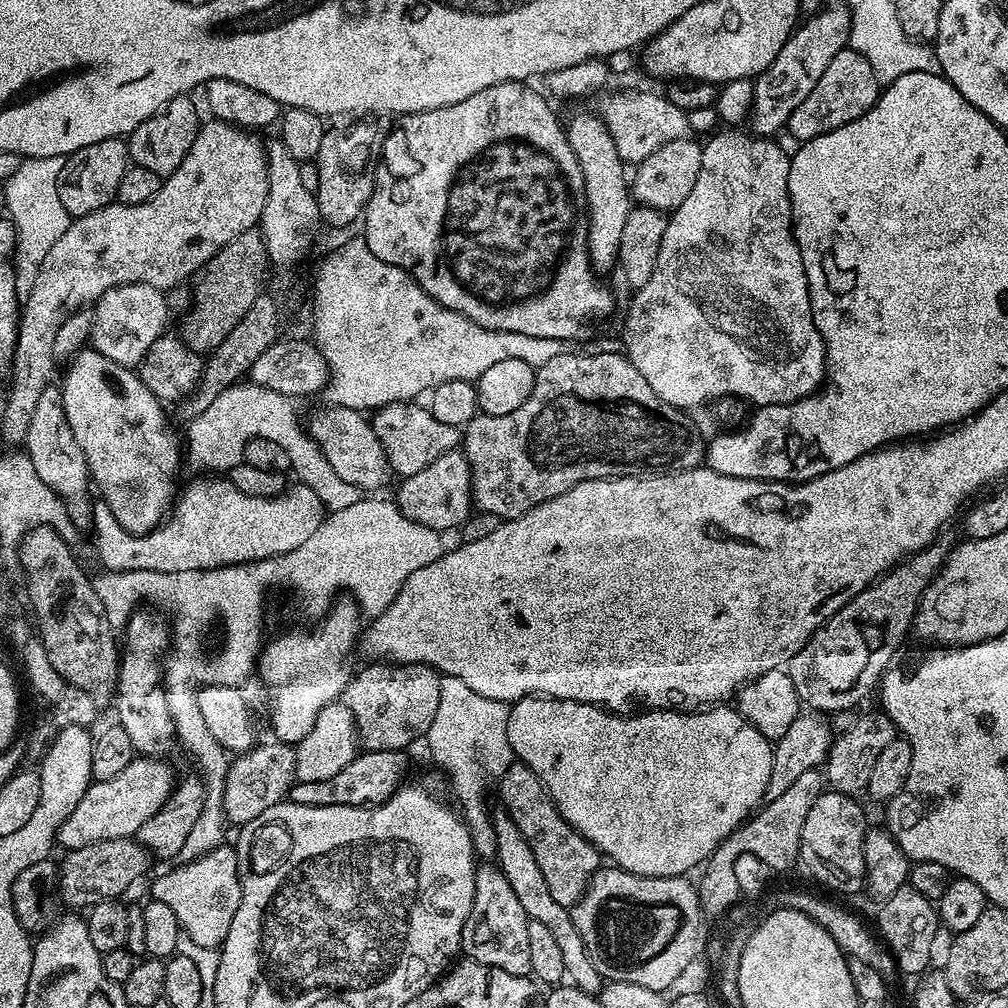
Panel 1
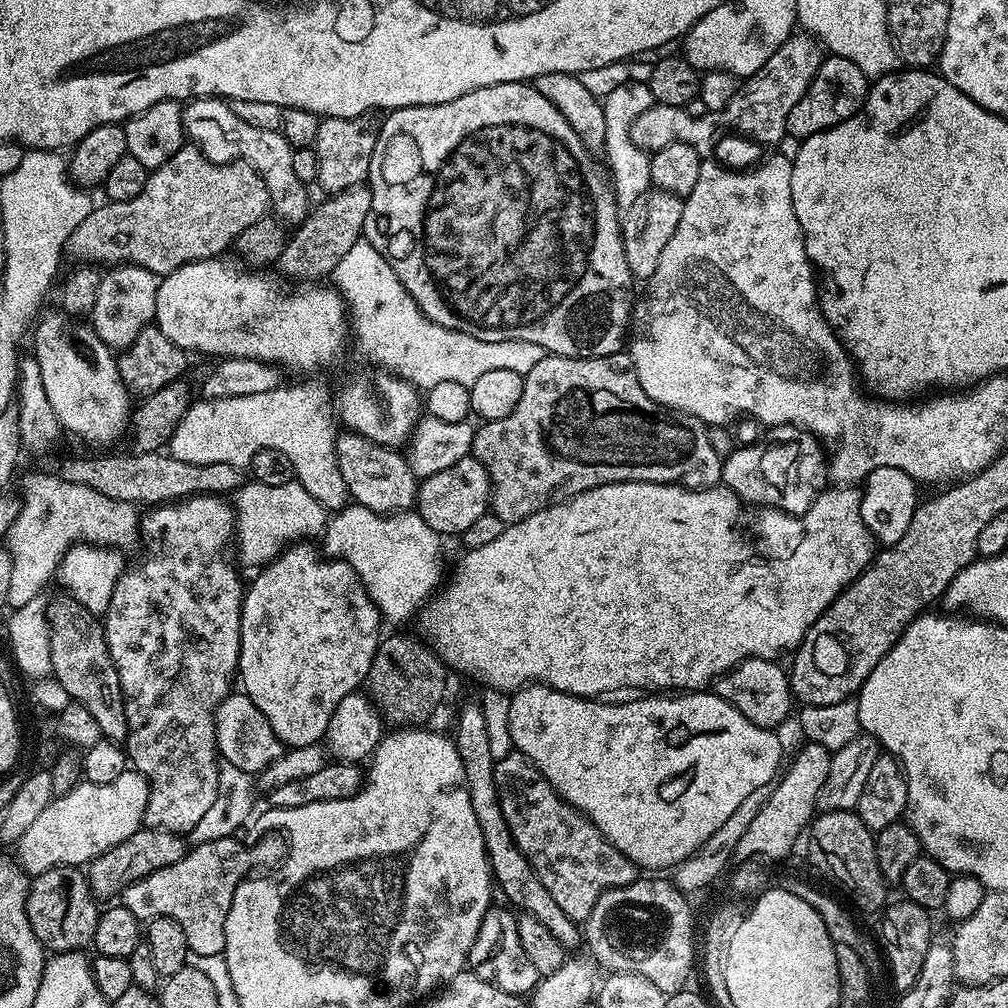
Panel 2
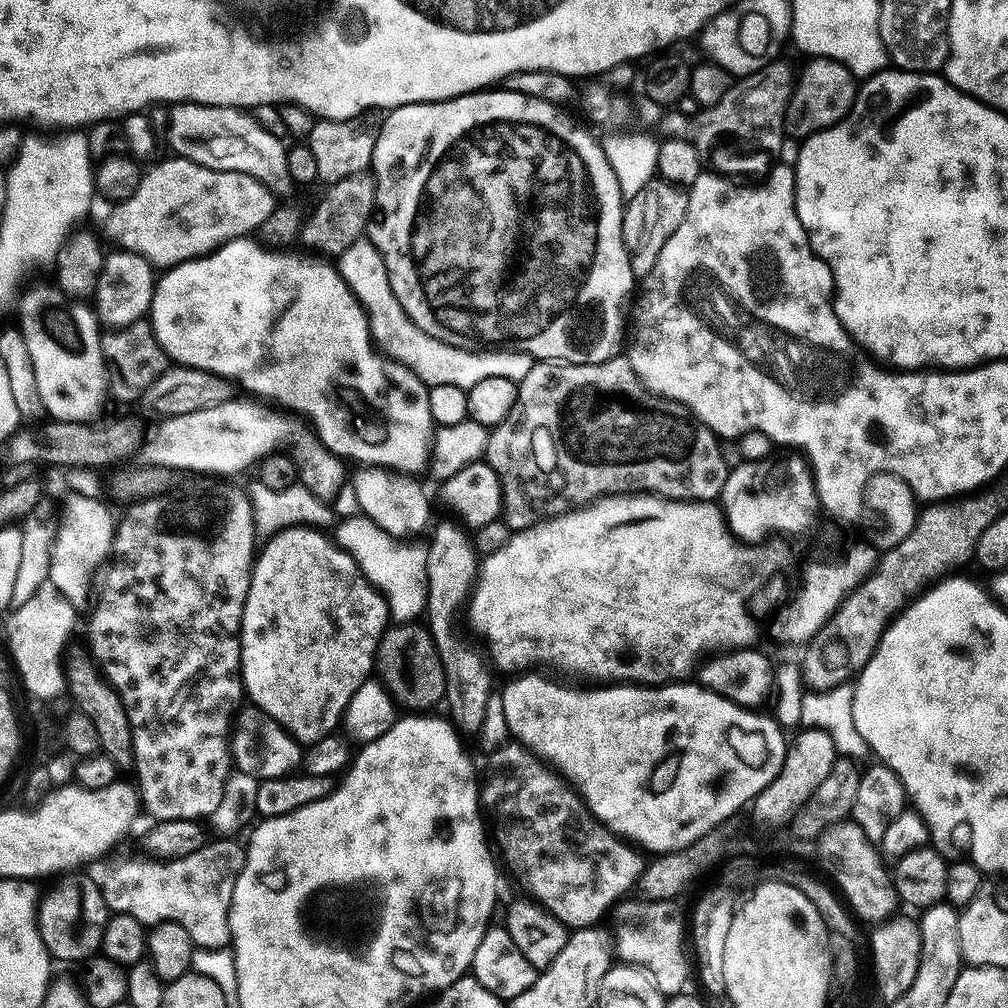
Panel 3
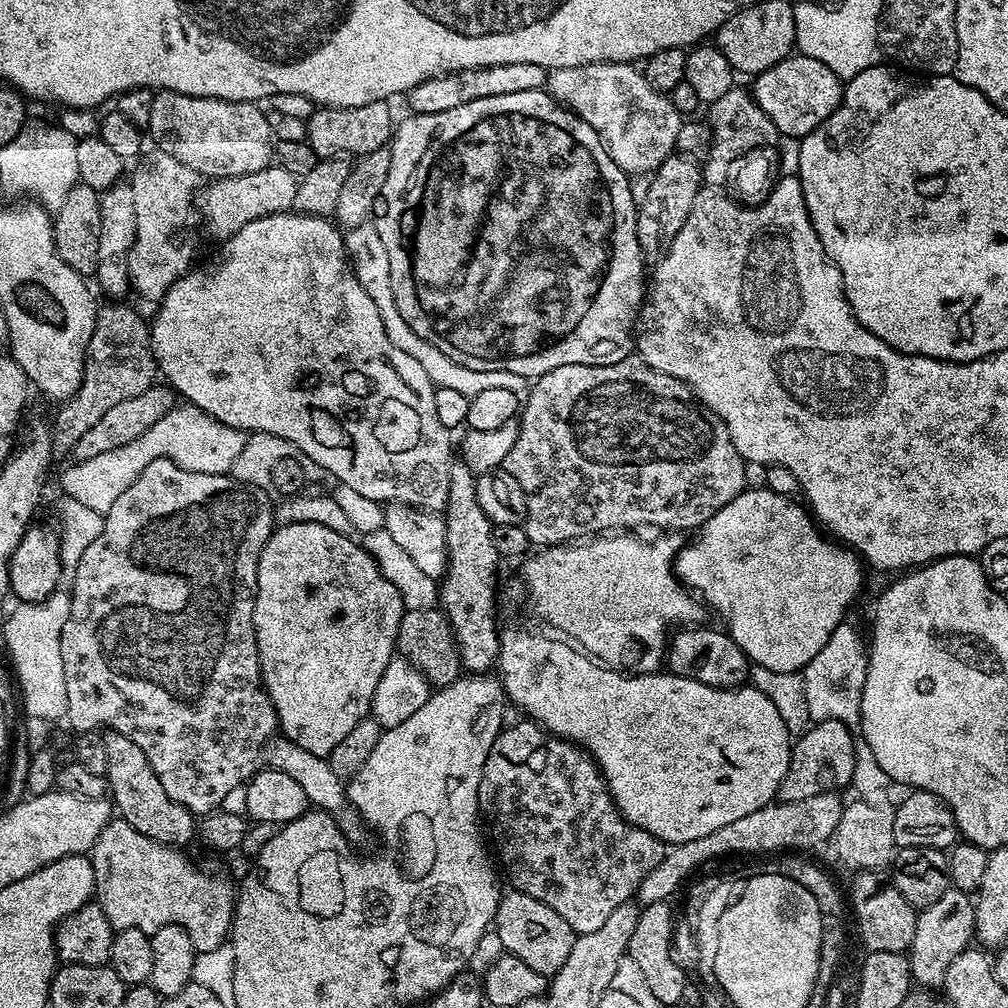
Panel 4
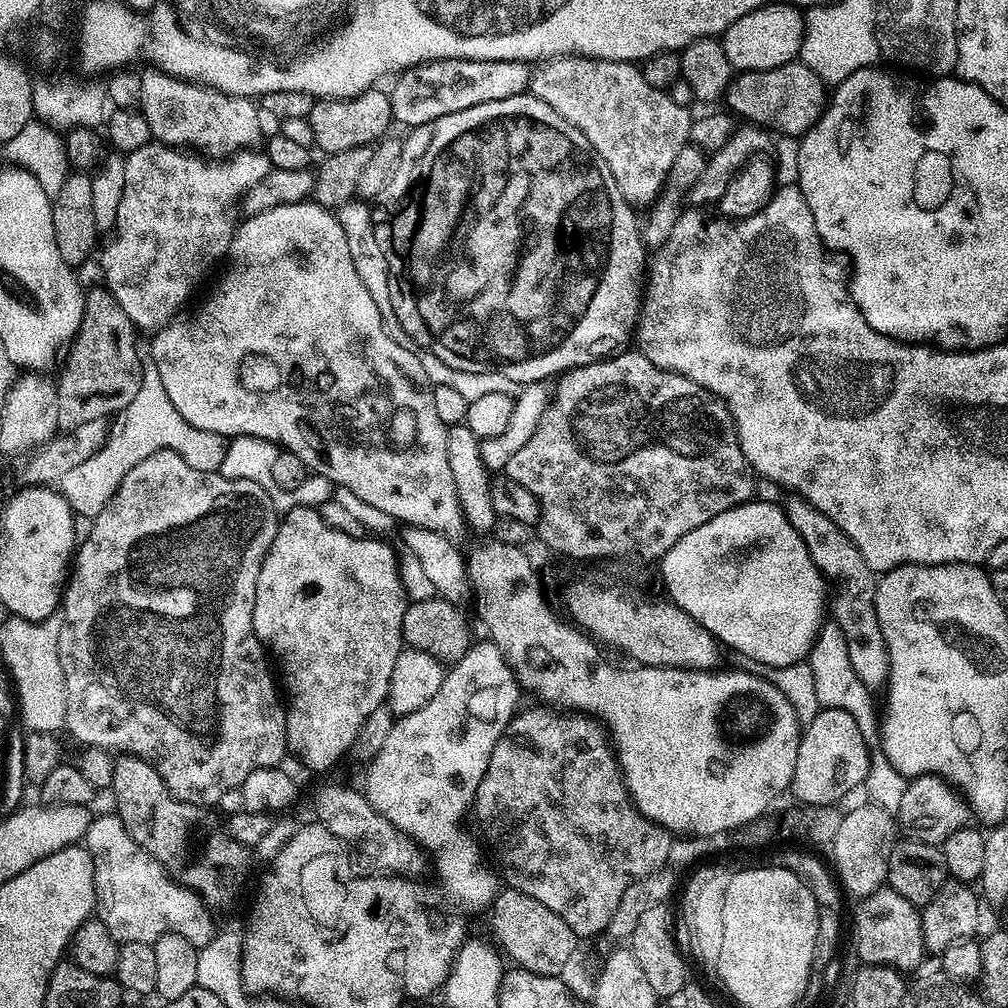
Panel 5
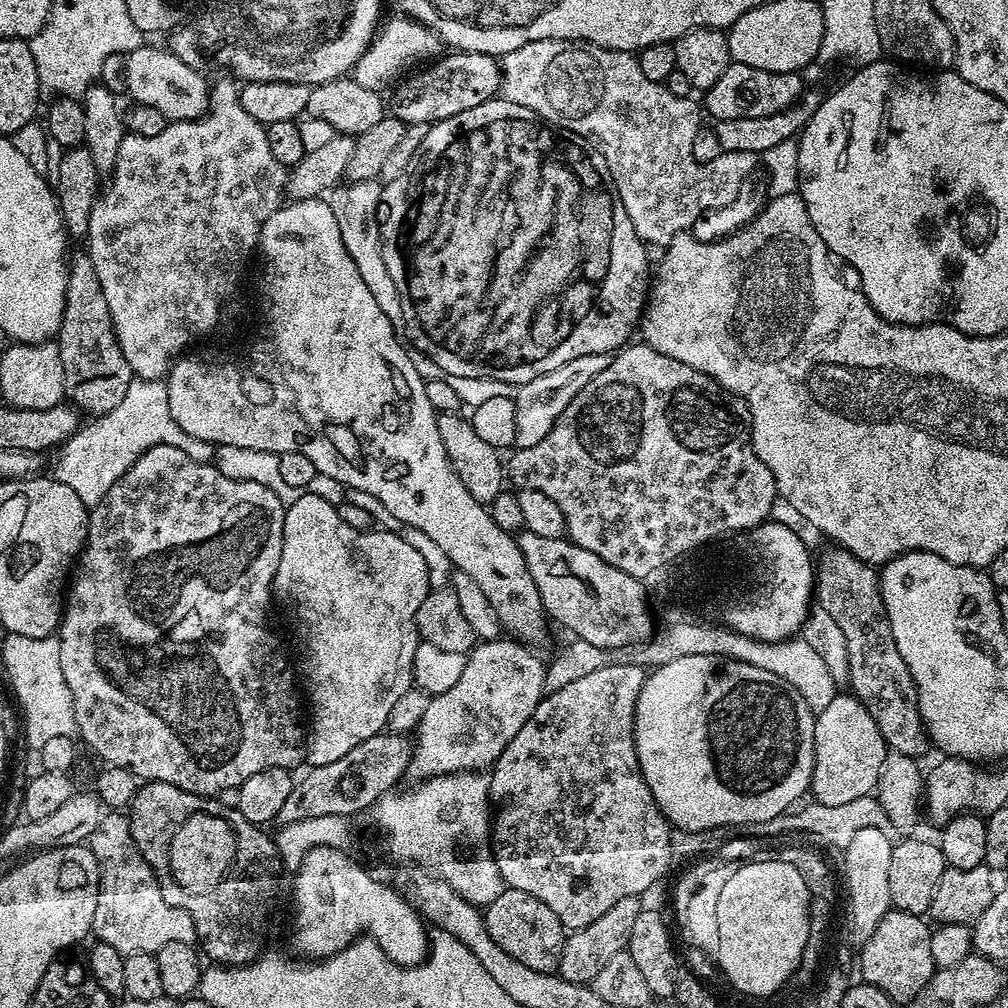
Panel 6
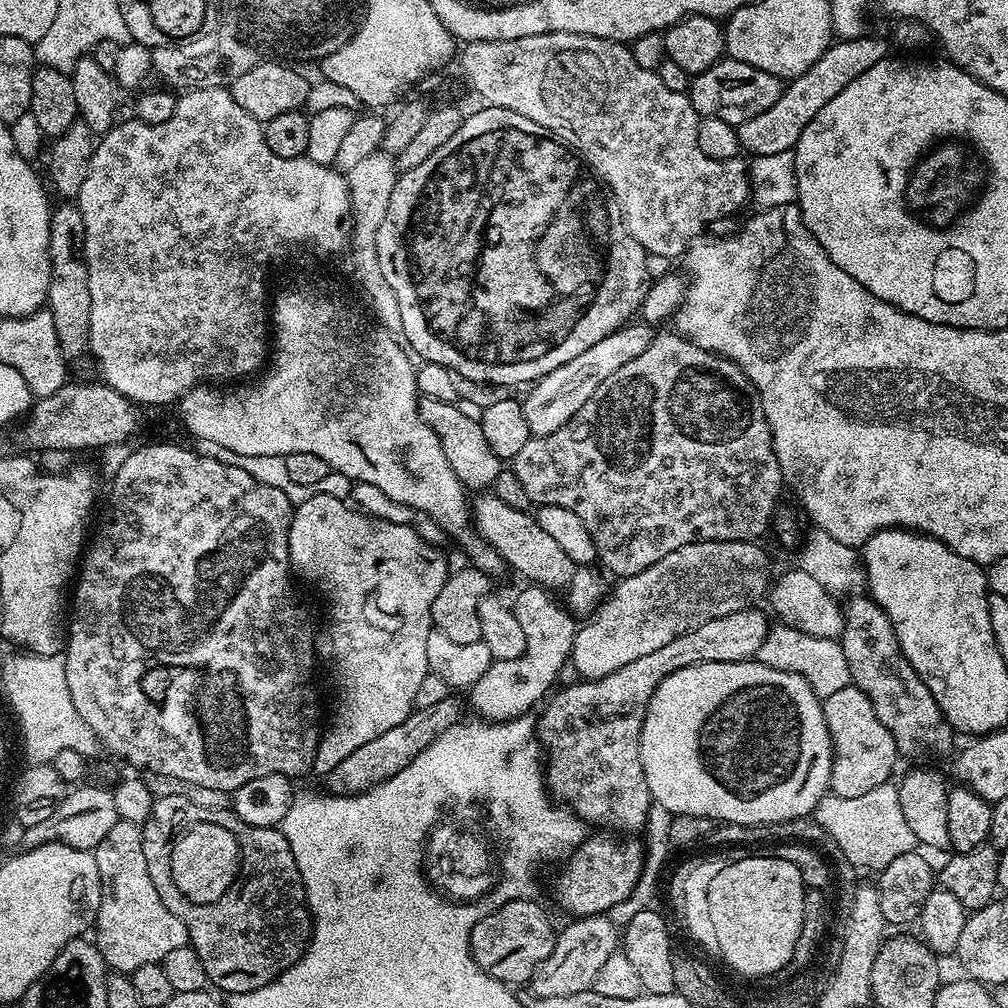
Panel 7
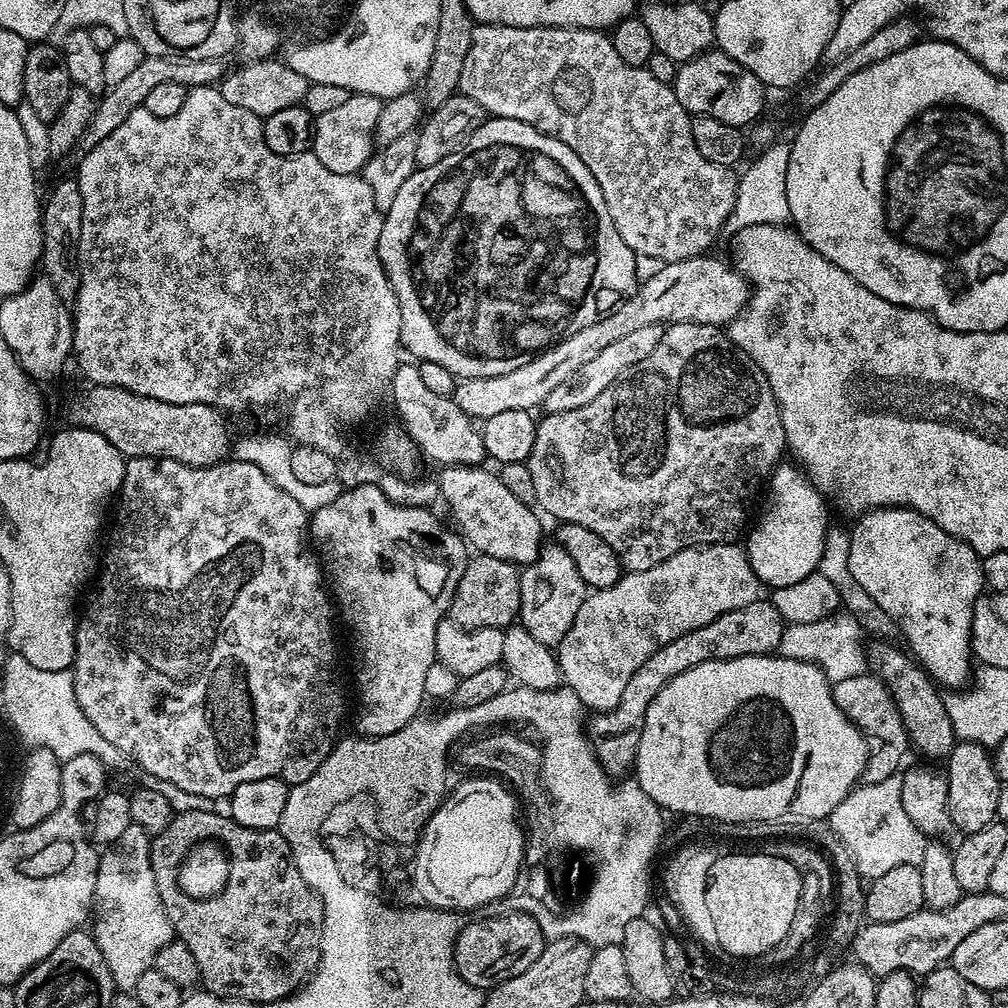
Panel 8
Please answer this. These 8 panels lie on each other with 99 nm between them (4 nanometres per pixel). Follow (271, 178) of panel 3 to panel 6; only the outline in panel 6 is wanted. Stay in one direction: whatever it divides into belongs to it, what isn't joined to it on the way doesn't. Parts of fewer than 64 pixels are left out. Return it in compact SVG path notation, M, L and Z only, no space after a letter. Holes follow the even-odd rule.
M143 46L127 53L124 86L135 103L154 106L169 122L199 120L208 111L209 81L204 81L203 74L195 72L182 57L160 48Z

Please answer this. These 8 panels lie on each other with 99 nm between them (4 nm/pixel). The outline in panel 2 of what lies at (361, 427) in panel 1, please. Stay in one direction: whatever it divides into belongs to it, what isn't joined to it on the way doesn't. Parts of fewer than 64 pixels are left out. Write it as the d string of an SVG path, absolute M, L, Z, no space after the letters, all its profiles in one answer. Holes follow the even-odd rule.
M343 434L344 436L335 437L334 451L336 453L336 461L338 462L338 470L342 470L342 478L348 487L348 495L353 501L362 506L366 506L375 512L385 514L399 514L409 511L416 503L416 490L418 481L416 475L412 473L412 468L408 464L407 459L403 455L400 456L393 447L376 444L373 440L368 440L364 436L355 434Z

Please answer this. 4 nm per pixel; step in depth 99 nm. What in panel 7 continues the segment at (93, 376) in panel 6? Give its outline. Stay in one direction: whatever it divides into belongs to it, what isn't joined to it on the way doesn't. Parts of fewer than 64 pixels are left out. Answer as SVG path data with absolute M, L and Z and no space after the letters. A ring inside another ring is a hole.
M60 202L52 208L50 218L50 286L48 287L47 311L54 318L54 330L58 330L58 342L65 361L73 362L80 355L88 352L88 335L90 334L90 274L84 261L84 239L86 238L86 222L82 222L79 203Z

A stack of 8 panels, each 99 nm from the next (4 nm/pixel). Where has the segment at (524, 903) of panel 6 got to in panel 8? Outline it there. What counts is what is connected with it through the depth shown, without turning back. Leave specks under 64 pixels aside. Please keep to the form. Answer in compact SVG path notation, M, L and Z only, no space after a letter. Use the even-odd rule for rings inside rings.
M505 912L502 916L487 916L484 920L471 920L456 935L452 961L460 979L481 990L491 989L503 980L522 974L542 954L546 943L538 922L527 912Z

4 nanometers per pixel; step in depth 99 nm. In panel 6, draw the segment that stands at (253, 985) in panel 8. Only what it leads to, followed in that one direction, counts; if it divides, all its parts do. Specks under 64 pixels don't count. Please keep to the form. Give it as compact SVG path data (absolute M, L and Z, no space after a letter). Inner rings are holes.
M150 780L141 783L136 789L131 804L126 809L130 834L134 838L134 846L138 846L138 854L146 858L150 870L154 870L158 886L162 890L162 898L170 902L178 910L186 910L190 918L194 918L194 930L198 948L209 961L220 966L239 966L241 964L251 964L253 960L261 955L260 943L264 936L260 931L264 928L264 919L268 916L268 907L272 904L272 899L276 896L276 891L280 888L280 875L284 872L284 860L280 857L280 848L267 836L265 829L259 824L251 822L240 813L238 809L230 809L222 806L218 798L208 798L195 796L178 786L170 786L170 782L158 782ZM195 812L205 812L216 818L222 818L229 824L230 830L236 835L236 855L234 861L234 873L236 880L225 879L222 886L209 889L208 892L188 892L182 886L176 884L171 874L170 854L171 838L175 834L176 828L182 826Z

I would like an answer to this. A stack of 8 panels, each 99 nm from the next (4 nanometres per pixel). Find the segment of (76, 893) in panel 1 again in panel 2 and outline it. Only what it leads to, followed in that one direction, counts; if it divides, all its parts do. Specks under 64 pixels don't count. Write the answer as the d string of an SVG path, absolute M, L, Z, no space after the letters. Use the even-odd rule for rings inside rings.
M141 826L137 832L130 834L130 838L126 838L126 842L118 842L118 846L106 850L97 860L87 865L86 875L92 895L101 901L111 896L119 897L135 880L146 878L166 866L174 866L174 862L183 858L188 850L189 845L181 833Z

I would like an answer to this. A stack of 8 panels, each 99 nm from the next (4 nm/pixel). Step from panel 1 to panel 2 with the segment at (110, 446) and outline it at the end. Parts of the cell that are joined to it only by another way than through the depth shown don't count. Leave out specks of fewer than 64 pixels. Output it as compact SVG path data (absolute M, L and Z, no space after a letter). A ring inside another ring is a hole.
M60 310L46 312L35 321L31 336L33 335L32 340L36 343L34 355L42 370L46 395L50 398L50 406L54 406L54 414L58 414L61 429L65 433L73 432L78 439L85 440L88 444L118 443L123 438L124 431L126 436L130 428L130 393L120 377L113 349L105 346L102 338L98 338L96 331L87 323L69 318Z

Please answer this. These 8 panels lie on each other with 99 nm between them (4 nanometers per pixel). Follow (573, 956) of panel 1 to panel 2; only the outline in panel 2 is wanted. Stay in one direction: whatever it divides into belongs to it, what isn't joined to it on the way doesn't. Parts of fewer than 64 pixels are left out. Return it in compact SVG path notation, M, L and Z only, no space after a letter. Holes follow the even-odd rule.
M479 703L461 706L460 713L456 716L454 743L458 750L458 758L462 758L464 763L466 782L470 790L470 806L474 806L474 814L478 818L478 826L482 830L488 864L492 867L492 878L499 895L501 892L509 900L507 903L513 909L521 908L519 911L523 915L538 918L538 922L542 922L542 926L546 926L546 930L550 930L550 934L554 934L554 938L558 938L558 942L565 950L572 950L572 947L576 943L579 945L582 940L582 932L577 921L566 918L566 914L562 914L558 902L554 902L554 897L550 895L550 890L546 890L546 886L542 886L538 874L534 874L530 862L526 862L522 850L518 850L514 838L510 834L510 826L506 826L506 818L500 809L500 799L496 793L496 783L494 782L496 761L490 754L490 734L486 730L484 709Z

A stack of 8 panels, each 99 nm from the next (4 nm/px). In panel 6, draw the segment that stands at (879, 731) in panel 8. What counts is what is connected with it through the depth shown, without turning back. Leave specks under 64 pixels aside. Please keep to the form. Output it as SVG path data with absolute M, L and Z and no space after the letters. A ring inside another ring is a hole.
M837 694L826 710L816 713L811 799L824 806L839 806L873 795L889 751L877 723L859 698Z

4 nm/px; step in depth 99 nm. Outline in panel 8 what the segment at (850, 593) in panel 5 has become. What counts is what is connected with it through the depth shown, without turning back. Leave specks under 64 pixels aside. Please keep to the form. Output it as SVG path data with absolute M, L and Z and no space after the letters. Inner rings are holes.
M873 641L867 647L868 663L871 671L887 686L888 692L895 700L895 704L902 714L903 724L907 728L909 745L914 752L936 762L947 759L956 743L953 727L946 712L943 695L935 686L932 678L908 655L902 648L894 648L894 644L887 641Z

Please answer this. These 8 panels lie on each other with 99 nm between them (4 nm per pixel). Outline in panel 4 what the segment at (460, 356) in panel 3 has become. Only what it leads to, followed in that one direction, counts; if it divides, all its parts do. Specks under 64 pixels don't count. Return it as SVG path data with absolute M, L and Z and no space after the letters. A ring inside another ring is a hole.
M365 222L357 228L347 229L344 236L344 247L348 253L348 262L352 265L352 273L358 278L362 290L374 298L374 306L378 306L378 314L382 318L382 326L398 346L398 350L410 354L410 358L416 359L422 370L432 380L436 388L449 388L458 390L461 394L466 394L469 398L482 394L482 390L495 390L496 388L516 388L518 377L509 372L499 372L498 370L470 370L466 366L458 366L442 350L438 350L430 342L418 338L410 326L406 326L406 318L398 314L398 306L394 302L394 290L390 290L390 258L386 254L386 246L378 234L375 223Z

